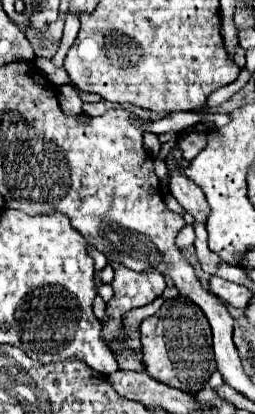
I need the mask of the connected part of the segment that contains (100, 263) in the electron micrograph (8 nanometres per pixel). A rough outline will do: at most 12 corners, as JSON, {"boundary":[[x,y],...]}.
{"boundary":[[88,245],[88,254],[95,261],[94,279],[96,286],[102,284],[99,270],[108,264],[106,256]]}

